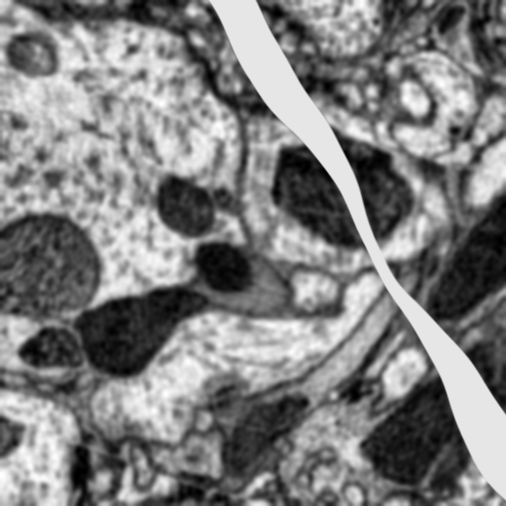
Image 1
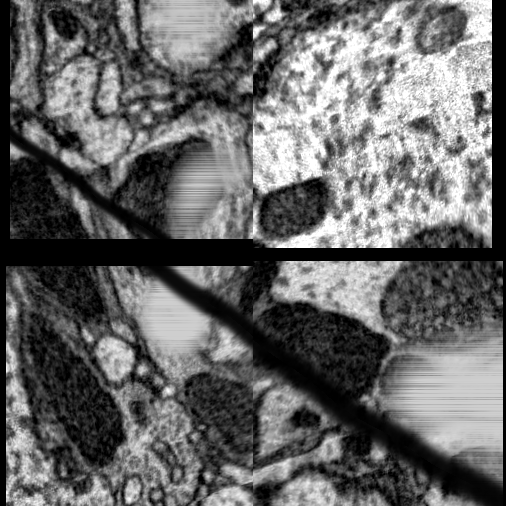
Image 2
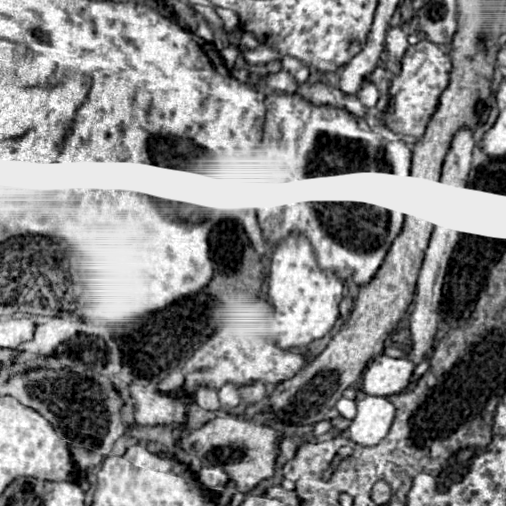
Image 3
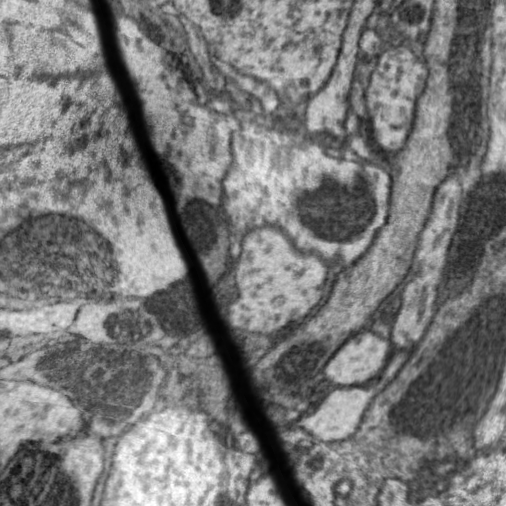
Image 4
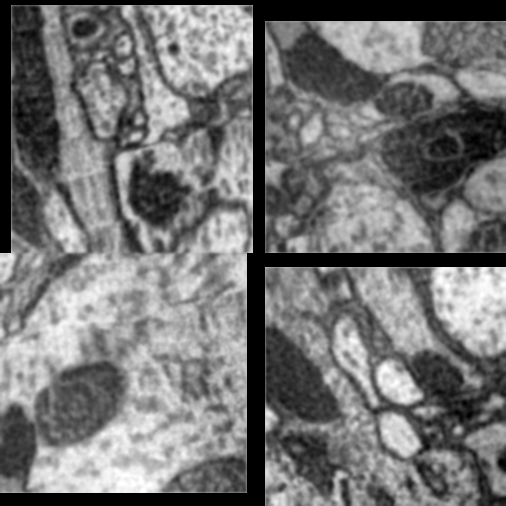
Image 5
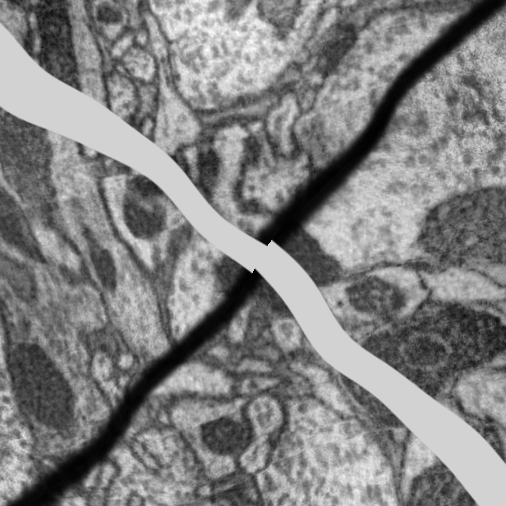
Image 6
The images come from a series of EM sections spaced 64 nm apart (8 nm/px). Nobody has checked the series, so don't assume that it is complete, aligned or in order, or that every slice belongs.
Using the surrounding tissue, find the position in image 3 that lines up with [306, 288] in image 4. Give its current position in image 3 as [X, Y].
[328, 305]

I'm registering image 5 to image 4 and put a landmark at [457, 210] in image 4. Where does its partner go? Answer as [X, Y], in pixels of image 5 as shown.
[50, 209]

